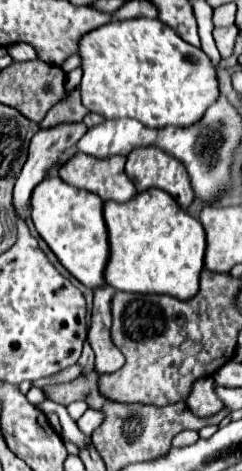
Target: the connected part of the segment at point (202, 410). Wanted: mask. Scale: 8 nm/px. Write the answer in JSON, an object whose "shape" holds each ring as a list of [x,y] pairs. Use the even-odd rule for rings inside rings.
{"shape":[[[204,378],[194,382],[194,388],[192,388],[186,404],[188,404],[188,408],[190,408],[196,416],[200,416],[200,418],[214,416],[214,414],[218,414],[220,410],[224,410],[222,400],[218,400],[218,396],[214,396],[214,390],[212,390],[210,384],[204,384]]]}

